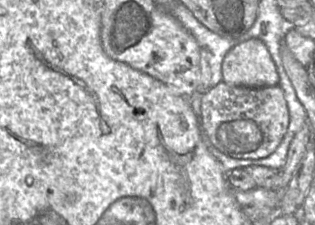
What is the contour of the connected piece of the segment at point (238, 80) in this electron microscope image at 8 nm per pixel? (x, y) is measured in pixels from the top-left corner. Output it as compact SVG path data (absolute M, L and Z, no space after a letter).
M251 38L235 45L222 62L222 82L260 88L278 85L277 67L263 41Z

